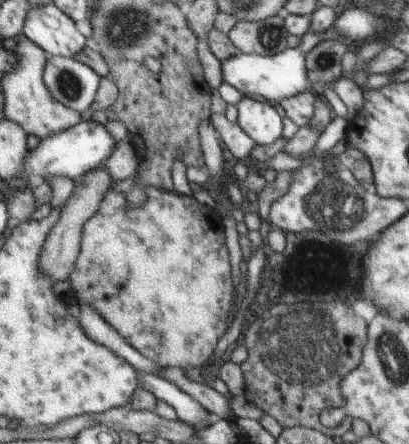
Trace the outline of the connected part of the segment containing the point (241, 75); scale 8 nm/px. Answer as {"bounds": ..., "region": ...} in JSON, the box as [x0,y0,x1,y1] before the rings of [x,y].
{"bounds":[221,31,323,102],"region":[[[309,31],[301,37],[301,43],[297,48],[287,48],[281,54],[275,56],[239,52],[239,54],[221,61],[222,83],[231,84],[233,88],[237,88],[245,97],[253,94],[253,96],[264,96],[265,100],[277,100],[278,102],[284,98],[298,95],[300,92],[311,90],[311,84],[308,82],[308,77],[306,76],[306,52],[309,52],[323,40],[323,33]]]}

